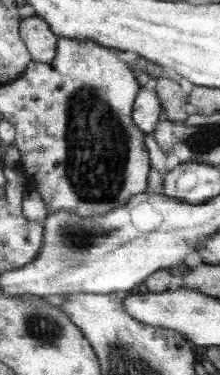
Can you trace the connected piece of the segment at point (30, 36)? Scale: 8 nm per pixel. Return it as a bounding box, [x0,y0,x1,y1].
[20,17,57,65]

